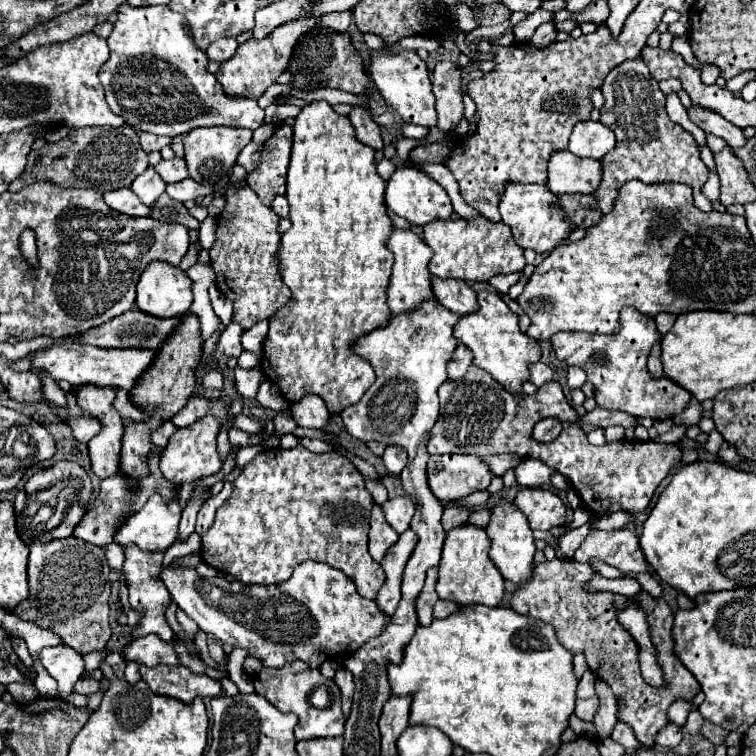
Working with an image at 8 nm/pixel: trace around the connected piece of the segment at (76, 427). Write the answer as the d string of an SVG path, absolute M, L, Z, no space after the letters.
M83 418L83 420L65 420L71 428L73 428L73 434L79 442L89 442L93 436L97 436L101 432L101 422L99 420L91 420L91 418Z

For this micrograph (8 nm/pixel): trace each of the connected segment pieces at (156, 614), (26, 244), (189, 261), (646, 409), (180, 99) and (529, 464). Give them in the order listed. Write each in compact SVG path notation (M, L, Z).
M127 548L127 552L125 552L123 574L125 574L127 588L129 588L129 602L131 602L131 608L141 614L139 624L133 626L133 630L131 630L133 638L147 636L151 632L155 632L157 636L163 636L163 640L173 638L173 630L165 618L165 612L171 604L171 594L163 586L163 582L157 578L161 572L161 560L163 560L163 552L139 552L139 548Z
M23 230L21 238L19 238L19 250L21 250L23 258L29 262L29 266L37 266L39 264L37 242L35 242L35 232L33 230Z
M199 242L190 243L189 250L181 260L179 267L185 271L189 269L191 266L193 266L195 263L197 263L198 251L200 249L202 249L202 247L199 244Z
M623 308L617 334L587 334L587 332L557 332L551 338L553 350L567 366L579 366L585 370L587 380L595 386L595 400L605 410L621 410L633 416L665 420L681 414L689 402L691 392L675 384L671 378L653 378L647 370L647 356L655 344L661 342L661 334L651 316Z
M121 4L119 18L107 42L111 48L111 56L99 70L107 104L115 114L123 116L125 122L131 124L137 132L151 132L151 134L159 134L159 136L163 134L175 138L199 126L223 124L223 126L255 130L263 124L265 112L259 108L257 100L225 94L217 78L207 70L209 58L201 48L195 46L187 20L181 14L173 12L169 6L133 8L129 4Z
M529 458L515 468L515 476L517 476L517 482L523 486L541 486L541 484L549 484L553 470L541 460Z

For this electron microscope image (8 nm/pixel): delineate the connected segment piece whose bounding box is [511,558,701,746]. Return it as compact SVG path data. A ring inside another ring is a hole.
M555 558L551 562L543 562L535 568L533 580L511 596L511 608L523 616L551 624L561 646L565 646L571 654L585 654L591 672L595 672L619 700L617 718L633 728L641 744L653 746L657 732L669 724L667 708L679 698L693 698L701 691L699 682L673 654L673 610L663 598L653 598L647 592L639 592L633 600L643 608L643 612L647 612L645 616L651 630L651 642L657 650L657 662L663 670L665 684L651 686L643 680L639 670L639 644L617 620L617 614L623 612L623 608L627 608L633 600L615 592L591 592L587 586L595 574L597 572L591 564L581 564L575 560Z

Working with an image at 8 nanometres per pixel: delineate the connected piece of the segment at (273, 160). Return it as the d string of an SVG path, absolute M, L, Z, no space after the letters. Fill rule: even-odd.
M279 126L275 134L261 148L261 164L247 176L247 184L259 196L265 206L273 204L273 198L285 194L285 176L291 152L291 126Z

